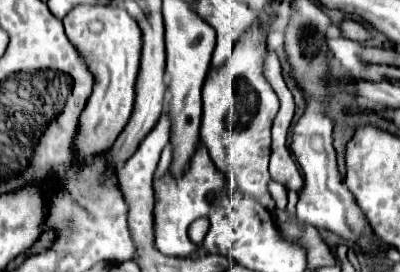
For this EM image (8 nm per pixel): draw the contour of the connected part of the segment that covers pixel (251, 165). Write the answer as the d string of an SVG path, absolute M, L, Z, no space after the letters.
M265 22L261 24L259 30L247 32L243 40L235 46L227 64L207 74L207 80L203 84L203 118L201 118L199 138L207 154L211 154L211 162L215 164L215 168L219 168L233 182L233 188L243 194L255 196L259 204L263 204L269 212L273 212L275 202L267 190L267 184L271 180L267 170L267 160L271 156L271 124L279 110L279 100L263 76L263 38L269 36L269 32L271 26Z

